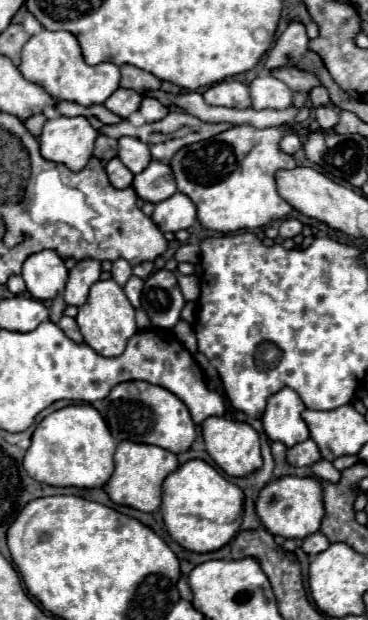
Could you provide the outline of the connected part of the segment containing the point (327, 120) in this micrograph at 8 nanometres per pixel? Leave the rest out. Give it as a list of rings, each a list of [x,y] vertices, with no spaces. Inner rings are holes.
[[[320,106],[320,108],[314,110],[314,114],[316,114],[316,122],[318,122],[318,126],[320,126],[322,130],[334,128],[334,126],[338,124],[338,120],[340,120],[338,112],[336,112],[332,106]]]

